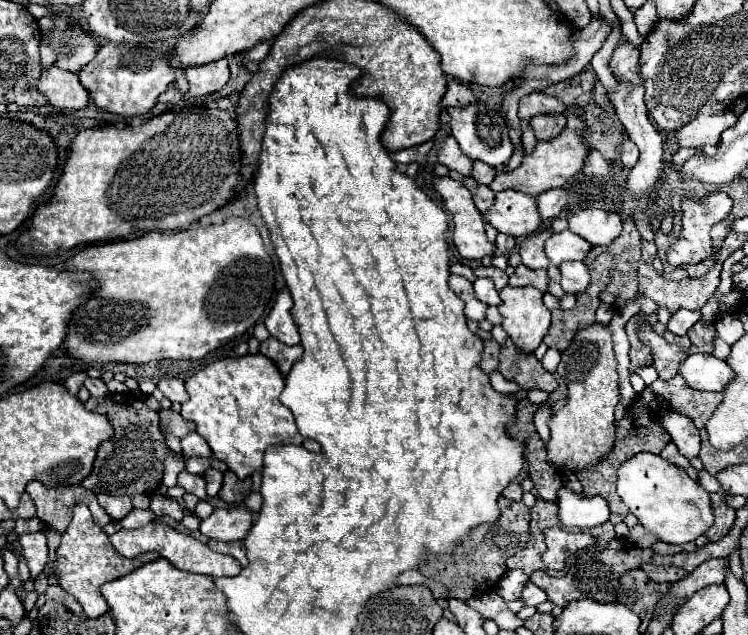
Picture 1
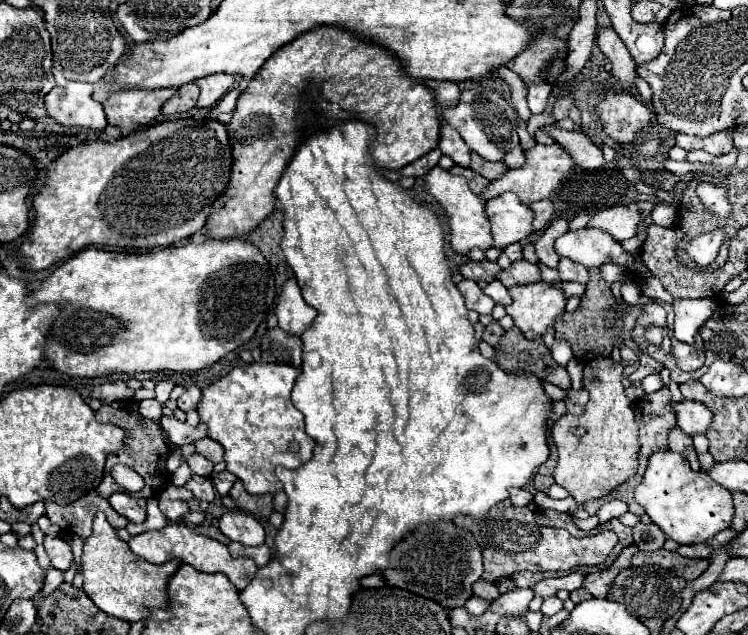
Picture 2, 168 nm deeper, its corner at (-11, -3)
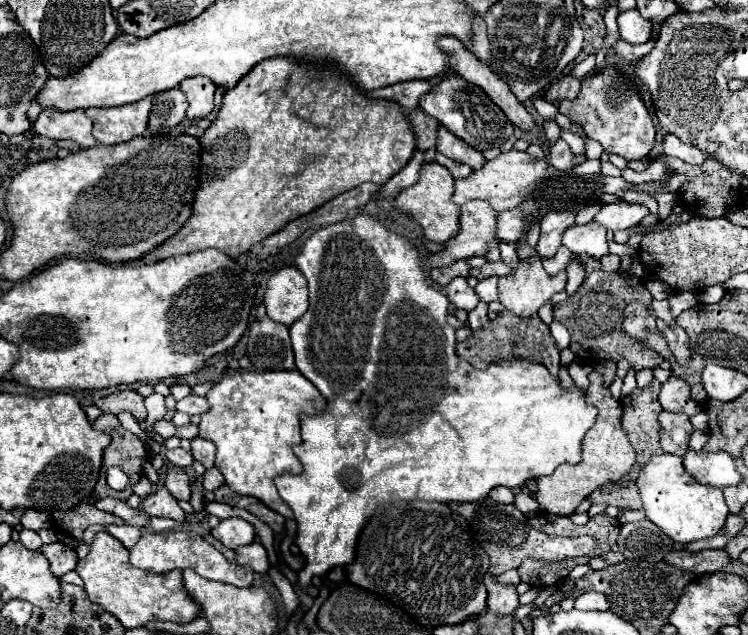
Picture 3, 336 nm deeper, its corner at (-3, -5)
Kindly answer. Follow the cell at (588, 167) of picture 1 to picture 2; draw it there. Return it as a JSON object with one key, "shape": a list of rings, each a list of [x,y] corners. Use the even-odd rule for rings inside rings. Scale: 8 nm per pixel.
{"shape":[[[552,127],[548,131],[556,143],[560,143],[574,159],[574,163],[582,169],[598,169],[604,163],[604,155],[602,149],[592,143],[584,133],[576,133],[576,131],[564,131],[558,127]]]}

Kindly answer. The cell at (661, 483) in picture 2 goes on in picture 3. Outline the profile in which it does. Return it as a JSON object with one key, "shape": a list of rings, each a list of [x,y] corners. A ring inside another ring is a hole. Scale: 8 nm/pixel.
{"shape":[[[664,453],[660,457],[652,457],[652,461],[642,469],[638,477],[638,489],[646,517],[654,525],[658,525],[670,539],[680,543],[714,537],[722,529],[728,515],[728,505],[722,491],[696,483],[696,479],[686,473],[682,459],[676,455]]]}

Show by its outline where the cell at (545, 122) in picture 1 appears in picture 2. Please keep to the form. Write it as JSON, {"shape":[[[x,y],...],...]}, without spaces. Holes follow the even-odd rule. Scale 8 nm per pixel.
{"shape":[[[562,97],[562,99],[558,99],[558,101],[554,103],[552,117],[554,117],[554,121],[562,121],[562,119],[570,117],[570,119],[576,123],[576,127],[582,125],[582,123],[580,123],[580,111],[576,109],[576,105],[574,105],[574,101],[572,101],[570,97]]]}

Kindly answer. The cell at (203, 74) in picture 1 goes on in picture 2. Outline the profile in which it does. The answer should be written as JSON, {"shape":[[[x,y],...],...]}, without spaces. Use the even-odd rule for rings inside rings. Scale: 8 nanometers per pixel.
{"shape":[[[216,73],[216,75],[208,75],[202,79],[196,79],[196,85],[200,87],[200,99],[198,99],[198,107],[212,107],[216,105],[234,85],[236,77],[234,75],[224,75],[224,73]]]}

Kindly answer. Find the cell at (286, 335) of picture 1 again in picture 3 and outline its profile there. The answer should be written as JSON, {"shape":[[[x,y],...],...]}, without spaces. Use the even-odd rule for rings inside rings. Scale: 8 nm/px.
{"shape":[[[286,265],[272,273],[266,285],[264,303],[268,317],[290,327],[308,309],[308,285],[294,265]]]}

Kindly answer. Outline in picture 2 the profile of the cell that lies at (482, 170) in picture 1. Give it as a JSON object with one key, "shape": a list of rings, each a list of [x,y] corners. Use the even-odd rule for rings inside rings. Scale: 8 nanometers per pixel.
{"shape":[[[472,153],[472,167],[470,167],[476,175],[482,175],[482,177],[486,177],[488,181],[494,181],[494,179],[498,179],[498,177],[502,177],[506,171],[508,171],[508,167],[502,163],[502,161],[498,161],[498,163],[492,163],[492,161],[484,161],[480,155],[476,155],[476,153]]]}

